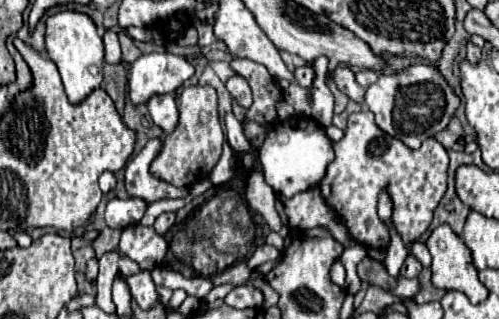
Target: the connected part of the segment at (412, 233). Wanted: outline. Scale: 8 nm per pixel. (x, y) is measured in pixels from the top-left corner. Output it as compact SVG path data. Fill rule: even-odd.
M371 110L351 114L343 140L333 144L335 160L329 164L325 178L319 182L319 190L345 220L351 234L367 246L387 248L389 232L377 216L377 192L389 188L393 200L393 224L401 234L403 242L417 240L433 218L433 206L441 200L447 186L447 164L449 156L445 148L435 140L427 138L419 150L409 150L401 140L385 134L377 124Z

